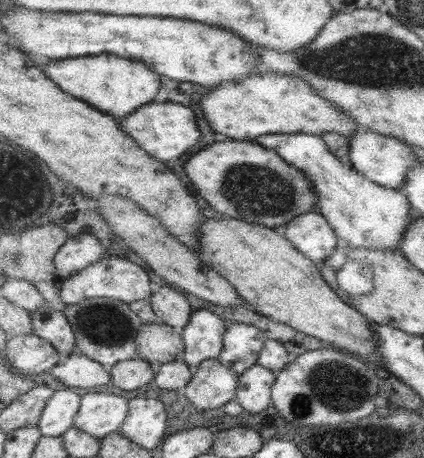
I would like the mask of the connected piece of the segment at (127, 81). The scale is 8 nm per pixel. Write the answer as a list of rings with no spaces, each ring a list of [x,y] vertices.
[[[100,54],[93,56],[67,57],[51,60],[41,68],[66,93],[88,102],[106,114],[116,118],[129,116],[139,107],[156,99],[162,89],[160,75],[143,62],[116,54]]]

